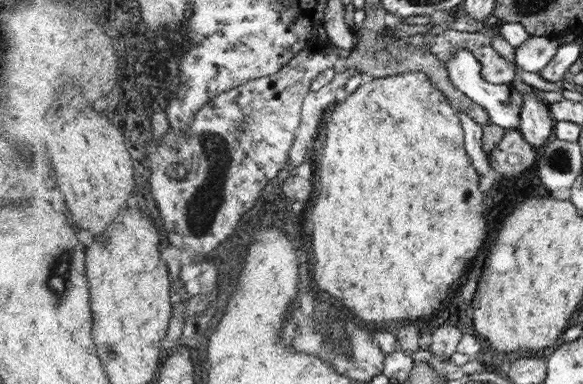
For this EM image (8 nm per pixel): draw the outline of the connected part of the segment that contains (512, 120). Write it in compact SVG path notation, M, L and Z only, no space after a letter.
M458 48L450 60L446 60L445 68L449 70L449 77L458 90L466 95L468 100L486 108L488 118L494 125L503 127L506 130L518 128L520 123L520 112L522 111L522 95L510 85L488 84L480 73L482 64L474 54L466 48Z

